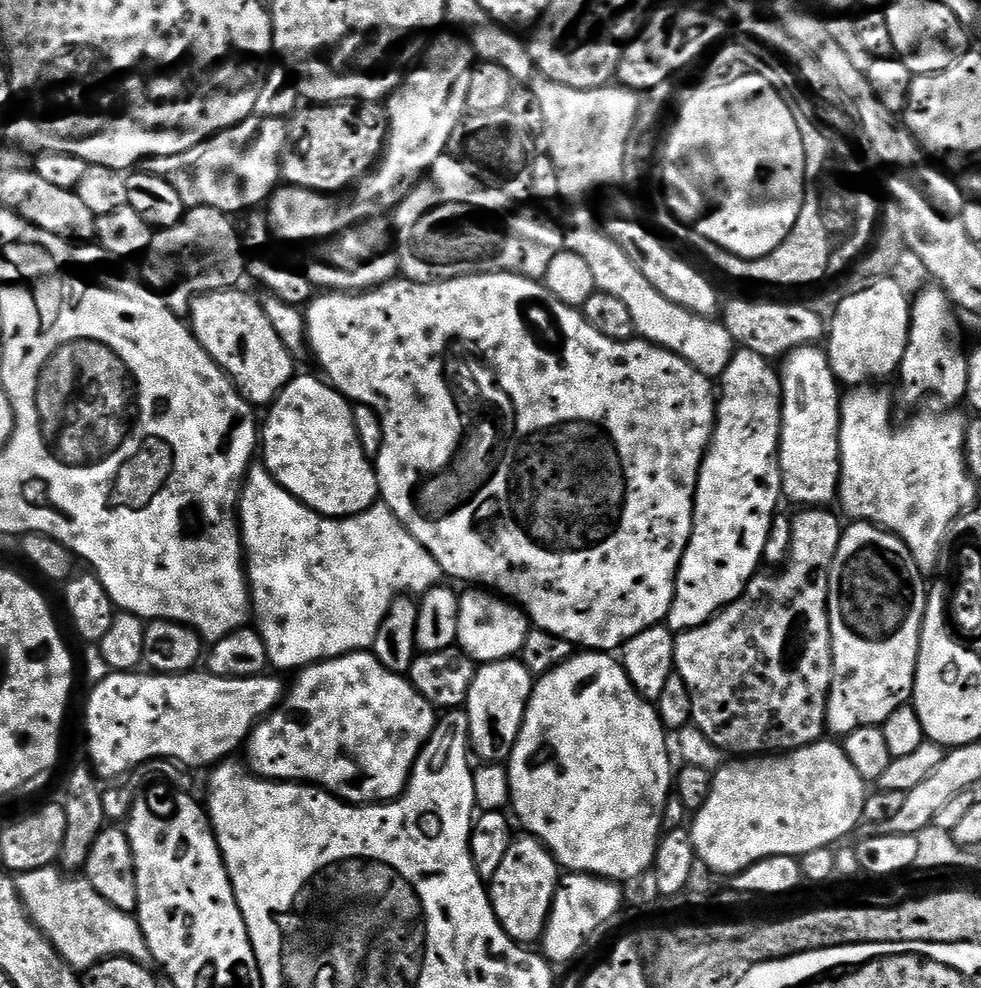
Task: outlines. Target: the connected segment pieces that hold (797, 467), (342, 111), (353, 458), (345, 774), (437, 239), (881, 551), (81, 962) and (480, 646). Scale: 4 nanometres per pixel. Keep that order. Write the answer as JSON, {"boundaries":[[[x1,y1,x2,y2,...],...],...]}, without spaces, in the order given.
{"boundaries":[[[809,346,807,348,796,348,783,357,779,365,780,385,782,386,782,426,780,427,780,491,785,501,793,500,796,506,828,506,837,499,840,491,840,402,842,399,842,388,834,373,830,370,828,353,823,347]],[[365,100,360,103,312,104,292,113,288,120,288,137,280,159,280,175,285,185,309,188,315,192,340,194,343,188,351,189,376,167,388,141,388,109,383,103]],[[293,375,292,381,267,409,268,421,262,424,262,464,290,495,297,496,318,514,337,518,356,516,377,503,380,487,376,469,358,438,353,405,348,397,336,391,331,383,325,382,319,375,316,376]],[[367,651,351,652,333,660,323,660,317,664,310,665,309,668,299,669,295,676,296,681,290,684,284,699,281,700,277,708,269,716,259,720,248,736,246,741,246,749,248,748,247,767,255,775,262,776,266,780,314,784,318,788,324,788,340,800,347,800,349,804,379,804,395,800,396,797,403,794,404,787,408,785,414,762,421,750,424,749,424,744,436,731,436,721,438,719,437,709,433,708,428,699,412,685,407,675,386,670,386,666,382,666,382,662,378,662,378,658,373,656,371,651]],[[452,154,442,155,436,159,434,166,428,169,426,175,417,183,416,187,396,205,394,209,394,215,396,215,396,228,394,224,394,251,403,279,414,280,418,284,432,284,436,280,449,280,459,276,473,276,479,272,513,272,531,280,543,281,546,270,549,268,551,260,554,259,554,254,565,251,563,231,559,227,556,229,554,225,547,224,544,220,539,220,536,216,527,216,526,213,519,212,516,209,519,207,503,190,492,187,491,183,485,182,475,171,472,173,471,170,473,171,463,159,457,158]],[[852,522,841,531,838,542,838,554,834,554,834,562,828,567,828,621,830,622,830,634,832,635,832,685,828,691,828,705,826,706,826,718,824,723,827,731,833,737,843,738,849,736,858,726,881,726,894,714,894,710,905,707,912,699,914,690,914,678,916,677,916,663,918,662,918,650,920,649,920,631,924,615,928,609,930,589,924,585,925,573,914,562,910,550,902,543,893,532,888,532,876,524,861,524]],[[53,866,22,872,15,877,16,889,23,898,24,908,60,956,77,970,87,970,114,956,124,956,144,967,151,967,154,961,139,920,131,913,111,906,90,886,85,877,68,876,64,880,63,876]],[[464,590,459,593,456,644,477,665,519,657,526,642,530,621,523,608,492,590]]]}

